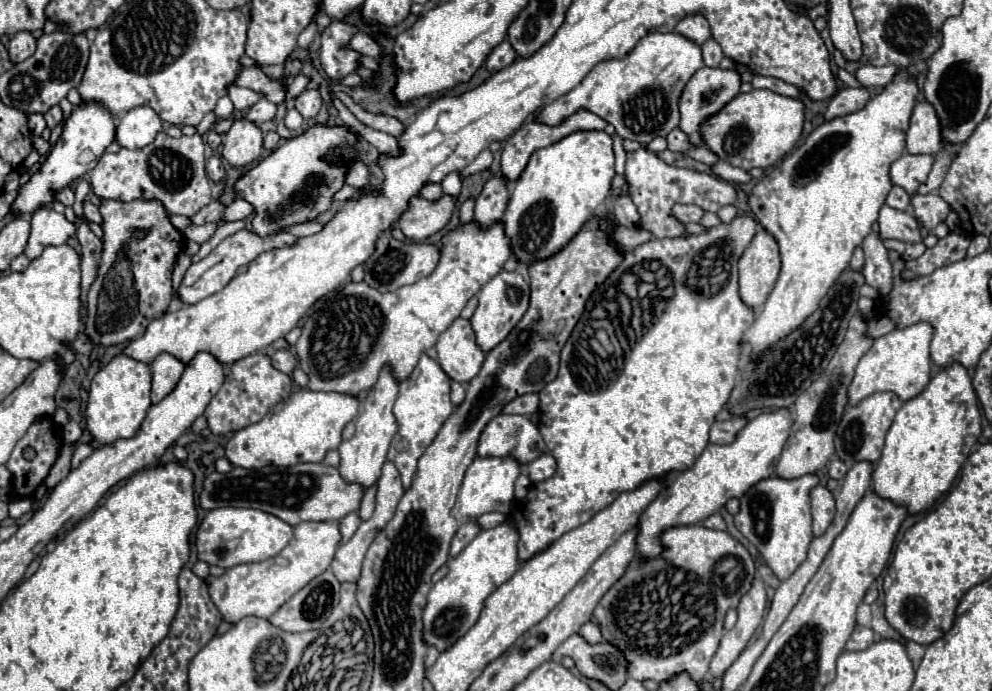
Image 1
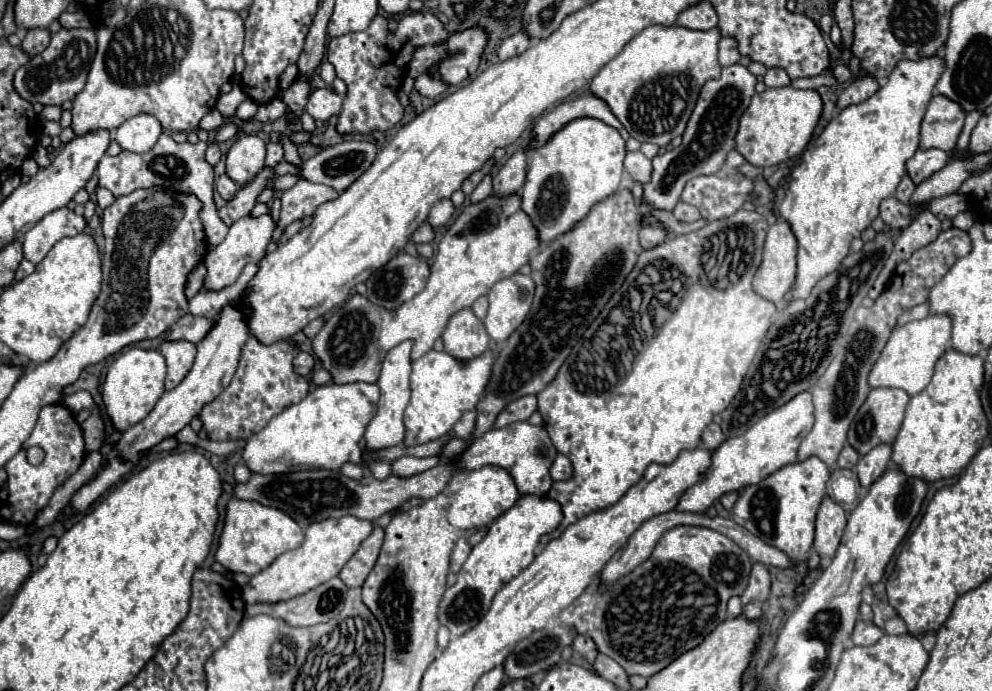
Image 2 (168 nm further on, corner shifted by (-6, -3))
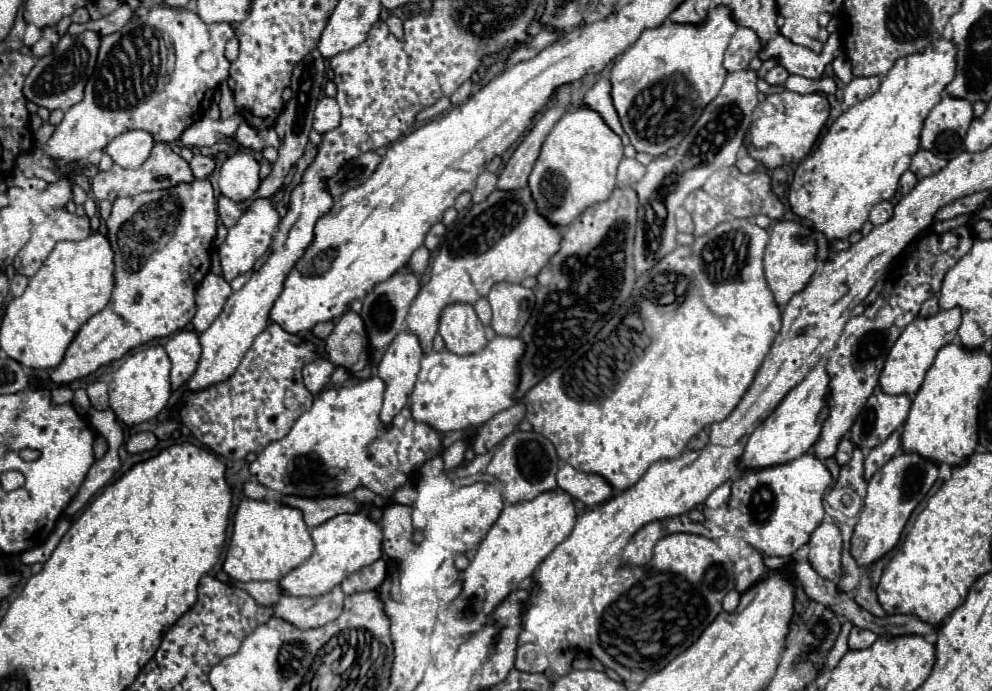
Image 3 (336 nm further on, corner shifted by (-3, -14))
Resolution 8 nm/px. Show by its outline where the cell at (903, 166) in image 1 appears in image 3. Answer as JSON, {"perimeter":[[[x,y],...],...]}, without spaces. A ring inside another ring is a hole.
{"perimeter":[[[919,149],[919,151],[913,155],[911,171],[917,175],[917,179],[923,179],[923,177],[927,177],[927,175],[933,175],[933,173],[941,171],[945,165],[947,165],[945,159],[933,155],[931,151]]]}

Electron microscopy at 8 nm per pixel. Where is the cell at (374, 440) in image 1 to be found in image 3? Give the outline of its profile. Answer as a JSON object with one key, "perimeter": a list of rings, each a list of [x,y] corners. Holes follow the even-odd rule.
{"perimeter":[[[399,331],[397,337],[391,341],[387,351],[383,353],[377,375],[387,383],[385,401],[381,409],[381,421],[391,423],[391,419],[407,405],[407,399],[413,391],[419,363],[423,357],[421,343],[417,335],[409,331]]]}

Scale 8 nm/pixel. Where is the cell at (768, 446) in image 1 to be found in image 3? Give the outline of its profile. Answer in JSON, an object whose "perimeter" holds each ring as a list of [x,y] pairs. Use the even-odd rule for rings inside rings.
{"perimeter":[[[819,361],[805,375],[805,379],[785,395],[785,399],[775,407],[775,411],[753,431],[753,435],[745,445],[739,469],[773,467],[777,463],[789,463],[789,459],[795,459],[797,455],[809,451],[819,439],[823,421],[829,417],[827,395],[829,395],[829,375],[825,371],[825,363]]]}

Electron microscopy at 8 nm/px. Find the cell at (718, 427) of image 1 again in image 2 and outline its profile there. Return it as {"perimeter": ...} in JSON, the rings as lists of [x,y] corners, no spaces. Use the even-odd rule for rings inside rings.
{"perimeter":[[[712,422],[712,424],[706,428],[706,432],[702,434],[702,446],[708,448],[708,450],[716,450],[724,440],[726,440],[726,436],[722,434],[720,426],[714,424],[714,422]]]}

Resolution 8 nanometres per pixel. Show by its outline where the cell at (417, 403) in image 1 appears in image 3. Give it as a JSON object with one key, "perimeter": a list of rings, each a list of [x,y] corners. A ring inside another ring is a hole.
{"perimeter":[[[495,335],[487,343],[485,349],[481,349],[479,353],[471,353],[471,355],[455,355],[447,349],[425,353],[421,359],[421,371],[417,375],[417,383],[411,393],[411,403],[409,403],[413,417],[417,421],[429,423],[441,433],[479,427],[487,423],[493,415],[517,403],[513,395],[517,391],[517,363],[523,353],[525,353],[525,343],[521,343],[521,337],[501,337],[501,335]]]}

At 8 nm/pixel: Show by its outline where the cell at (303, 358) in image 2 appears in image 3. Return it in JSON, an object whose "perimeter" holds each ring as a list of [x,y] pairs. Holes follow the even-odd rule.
{"perimeter":[[[317,359],[313,363],[307,363],[303,367],[303,381],[305,381],[305,387],[317,395],[325,389],[325,385],[329,383],[329,377],[333,373],[333,363],[329,363],[329,359]]]}

